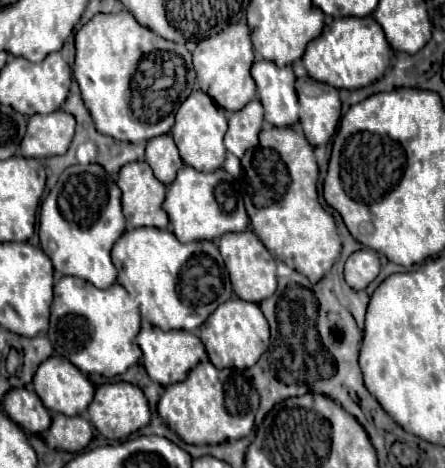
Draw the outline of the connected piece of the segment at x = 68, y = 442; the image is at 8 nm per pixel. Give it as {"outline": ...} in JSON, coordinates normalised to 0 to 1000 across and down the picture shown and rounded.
{"outline":[[[119,887],[115,912],[101,925],[101,947],[115,959],[137,959],[137,964],[182,964],[196,955],[196,947],[209,934],[209,912],[196,895],[182,887],[151,891],[151,887]]]}

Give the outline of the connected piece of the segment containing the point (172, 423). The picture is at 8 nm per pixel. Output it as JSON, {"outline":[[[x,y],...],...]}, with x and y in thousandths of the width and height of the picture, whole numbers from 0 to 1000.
{"outline":[[[447,776],[420,797],[416,814],[371,827],[371,840],[353,865],[353,882],[411,942],[452,951],[524,942],[560,929],[578,870],[582,844],[551,793],[506,788],[497,814],[488,788],[456,784],[456,776]]]}

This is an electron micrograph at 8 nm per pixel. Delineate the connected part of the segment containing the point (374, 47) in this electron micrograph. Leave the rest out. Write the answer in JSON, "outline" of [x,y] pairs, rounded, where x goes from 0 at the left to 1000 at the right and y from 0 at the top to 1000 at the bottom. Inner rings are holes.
{"outline":[[[766,36],[726,62],[726,75],[717,83],[694,92],[681,118],[681,143],[712,173],[739,177],[757,190],[793,194],[847,173],[865,156],[874,122],[879,100],[838,36]]]}

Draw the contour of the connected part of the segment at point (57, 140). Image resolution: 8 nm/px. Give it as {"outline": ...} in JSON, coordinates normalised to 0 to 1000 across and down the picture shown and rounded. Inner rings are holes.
{"outline":[[[119,237],[106,246],[74,246],[61,263],[56,297],[47,301],[52,335],[115,335],[142,331],[169,284],[169,250],[151,237]]]}

